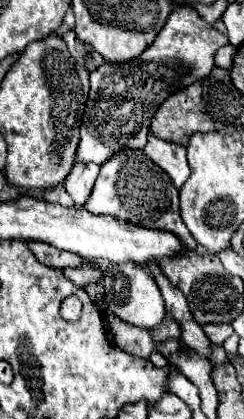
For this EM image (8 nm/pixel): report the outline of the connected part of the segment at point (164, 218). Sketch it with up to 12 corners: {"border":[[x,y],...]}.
{"border":[[142,150],[100,166],[84,208],[196,248],[178,190]]}

